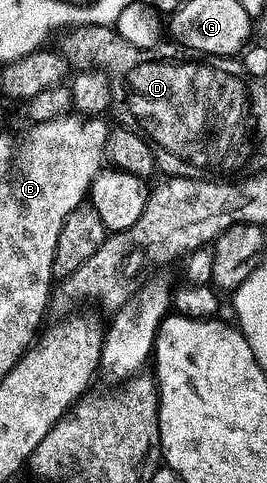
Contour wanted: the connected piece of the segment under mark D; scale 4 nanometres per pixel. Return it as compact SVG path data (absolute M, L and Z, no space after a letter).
M151 60L134 68L126 83L126 88L130 90L128 108L141 124L141 131L157 149L176 154L197 168L206 165L230 174L234 170L239 170L238 162L227 162L227 158L234 152L236 144L242 138L242 130L240 130L240 122L244 118L242 86L240 82L234 82L234 78L230 80L222 74L220 76L212 74L210 64L194 64L186 61L165 63Z

